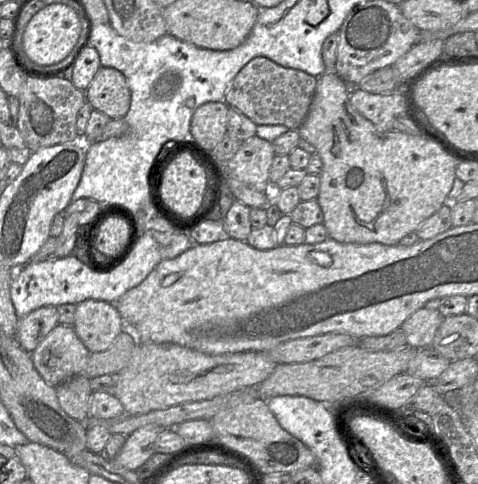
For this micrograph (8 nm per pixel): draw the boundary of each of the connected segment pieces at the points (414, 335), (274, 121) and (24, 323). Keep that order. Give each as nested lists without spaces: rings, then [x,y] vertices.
[[[422,307],[415,311],[401,325],[406,335],[407,346],[414,349],[430,347],[442,321],[443,315],[439,310]]]
[[[255,57],[235,76],[226,92],[224,102],[230,108],[242,112],[256,125],[284,125],[289,129],[299,129],[310,110],[317,78],[302,70],[280,66],[266,57]]]
[[[43,306],[18,319],[15,338],[25,351],[31,353],[58,324],[57,307]]]

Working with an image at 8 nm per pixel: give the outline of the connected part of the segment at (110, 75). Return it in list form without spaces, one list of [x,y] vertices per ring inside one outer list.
[[[100,67],[87,90],[86,102],[111,119],[124,118],[131,104],[126,77],[117,69]]]

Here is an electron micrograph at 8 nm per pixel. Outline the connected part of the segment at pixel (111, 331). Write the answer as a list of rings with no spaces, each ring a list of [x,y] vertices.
[[[87,299],[76,305],[74,330],[90,353],[108,349],[124,331],[124,320],[115,303]]]

